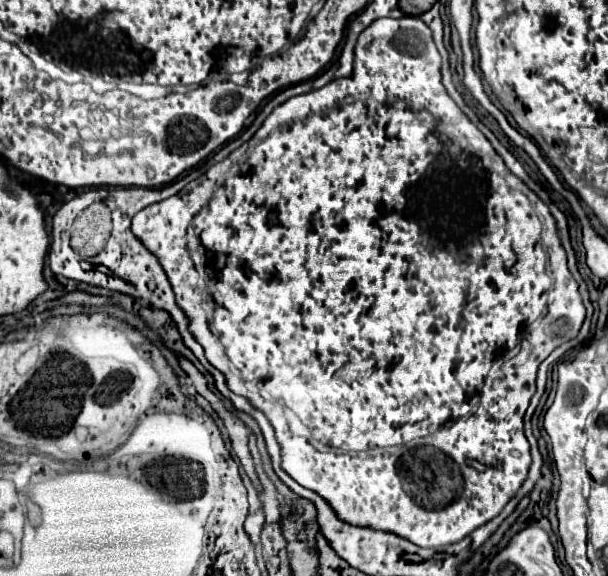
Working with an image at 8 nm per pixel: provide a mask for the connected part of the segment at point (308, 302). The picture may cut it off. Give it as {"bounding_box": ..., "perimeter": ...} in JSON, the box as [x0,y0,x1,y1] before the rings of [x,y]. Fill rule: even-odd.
{"bounding_box":[132,17,586,547],"perimeter":[[[420,17],[376,19],[370,23],[358,35],[354,47],[354,71],[350,77],[334,79],[318,91],[296,95],[278,105],[256,131],[254,143],[250,139],[224,161],[212,165],[200,176],[200,183],[191,181],[178,195],[138,211],[132,219],[132,233],[164,263],[164,271],[176,291],[176,301],[188,311],[188,317],[192,319],[192,335],[196,335],[198,343],[204,347],[206,359],[224,373],[226,383],[234,393],[248,397],[252,405],[260,407],[270,419],[284,451],[284,471],[300,485],[322,495],[346,523],[392,531],[418,547],[444,547],[462,541],[466,535],[494,519],[526,481],[532,457],[530,443],[524,435],[524,413],[536,391],[536,371],[556,347],[578,335],[586,319],[586,309],[578,293],[578,283],[566,267],[566,253],[560,245],[556,221],[548,206],[508,171],[490,141],[450,99],[440,81],[438,49],[434,47],[430,29]],[[206,301],[216,303],[216,309],[208,311]],[[480,391],[494,391],[494,399],[480,401]],[[421,445],[422,451],[414,451],[414,455],[420,457],[412,457],[408,449]],[[424,445],[444,451],[454,465],[426,465],[426,455],[422,455]],[[472,459],[482,461],[486,467],[482,471],[472,467]],[[418,471],[428,471],[428,487],[432,487],[432,495],[424,493],[424,475],[420,481]]]}

